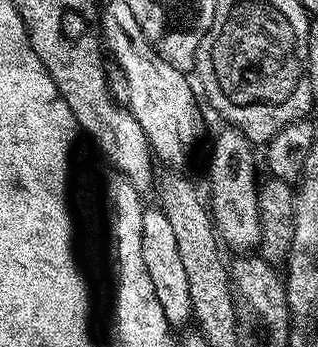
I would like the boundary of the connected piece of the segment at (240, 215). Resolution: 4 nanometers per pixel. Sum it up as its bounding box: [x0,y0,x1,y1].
[209,127,261,251]

